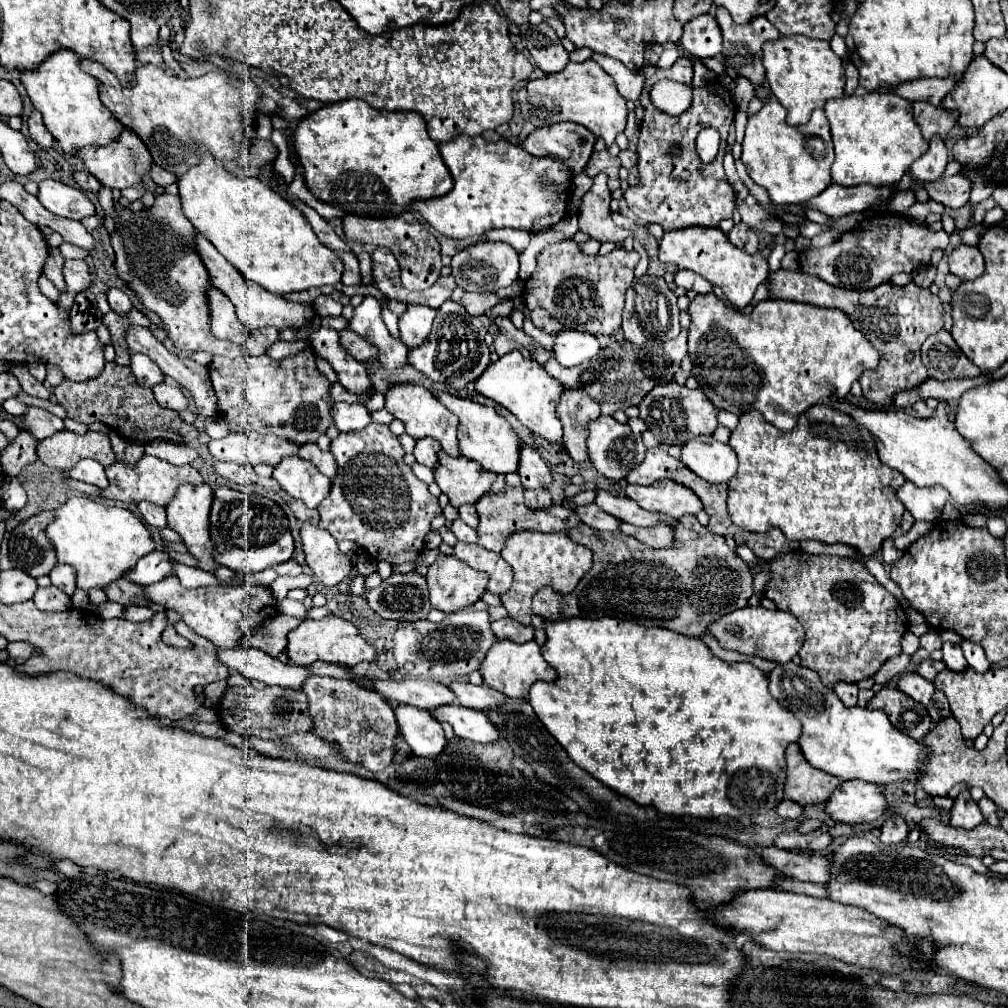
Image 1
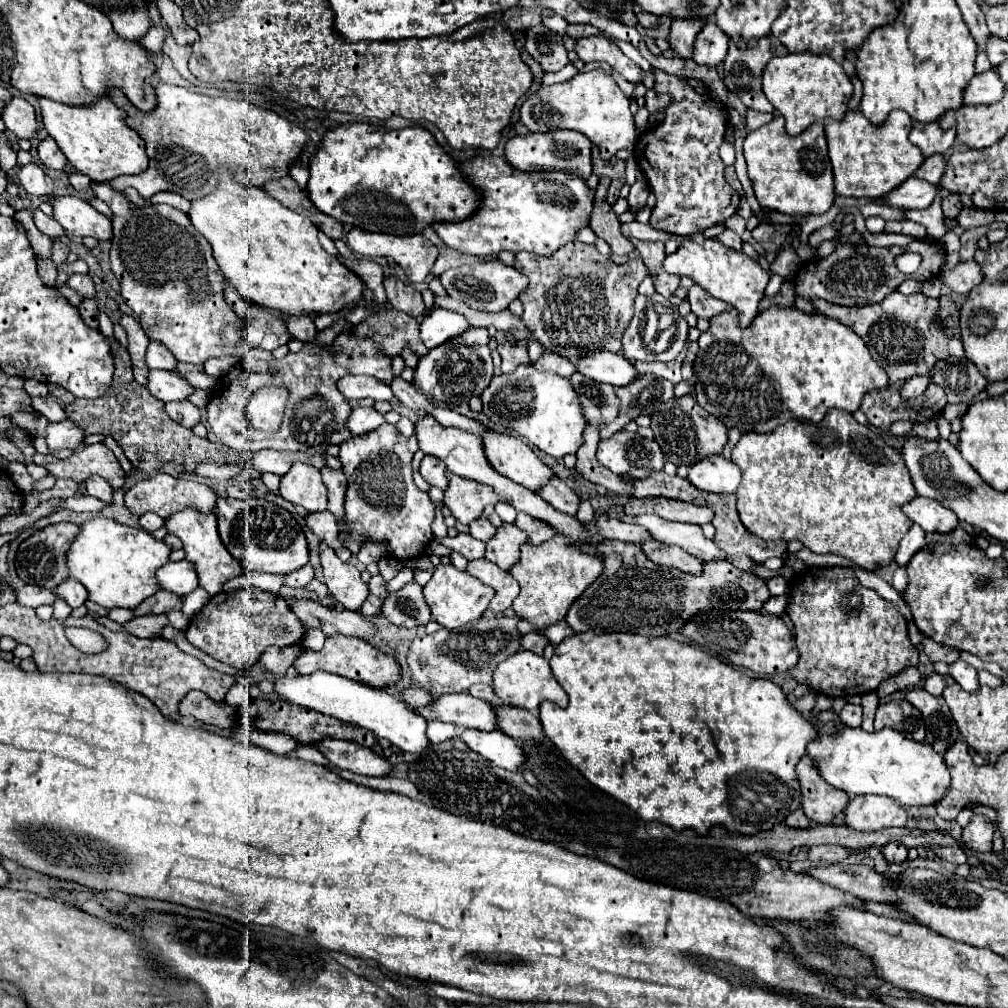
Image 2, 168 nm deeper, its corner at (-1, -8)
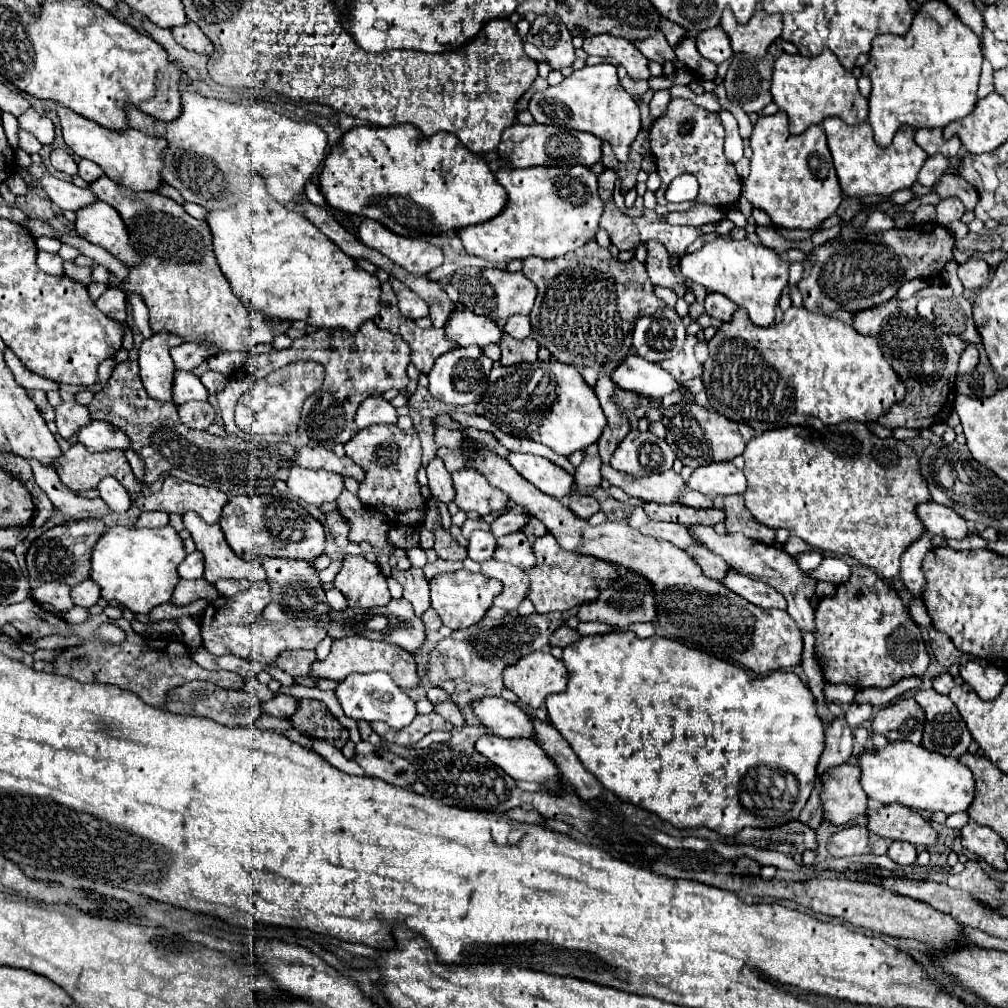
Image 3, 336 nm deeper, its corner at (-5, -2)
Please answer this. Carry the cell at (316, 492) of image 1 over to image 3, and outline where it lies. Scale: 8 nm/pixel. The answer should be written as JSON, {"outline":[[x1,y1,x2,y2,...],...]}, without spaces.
{"outline":[[293,466,287,478,289,492,313,506,335,502,343,488,343,478,327,470,309,470]]}

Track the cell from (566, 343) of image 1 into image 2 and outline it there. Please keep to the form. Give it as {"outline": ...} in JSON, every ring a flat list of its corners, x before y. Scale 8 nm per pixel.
{"outline":[[595,352,593,356,579,360,575,366,583,376,611,386,629,386,639,376,635,366,623,354,613,352]]}

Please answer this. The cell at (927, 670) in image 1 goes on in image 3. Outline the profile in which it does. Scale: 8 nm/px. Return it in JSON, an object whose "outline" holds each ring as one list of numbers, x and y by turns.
{"outline":[[943,672,943,674,939,674,939,676,933,678,933,688,939,694,949,694,949,690,953,686,959,686,959,684,963,684,963,680,959,676,951,676,949,672]]}

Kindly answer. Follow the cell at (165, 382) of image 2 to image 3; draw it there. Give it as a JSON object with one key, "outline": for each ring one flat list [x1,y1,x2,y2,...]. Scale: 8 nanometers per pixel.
{"outline":[[177,370,175,378,173,378,173,402,185,404,189,400,207,400,207,388,201,384,199,376,195,376,193,372,185,372,185,370]]}

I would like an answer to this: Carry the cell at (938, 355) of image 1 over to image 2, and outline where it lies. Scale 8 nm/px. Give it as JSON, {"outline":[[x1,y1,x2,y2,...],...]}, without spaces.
{"outline":[[955,358,935,364,933,382,945,388,949,404,957,404,957,402,971,404,973,398,987,388,985,376,977,370,973,362,955,360]]}

